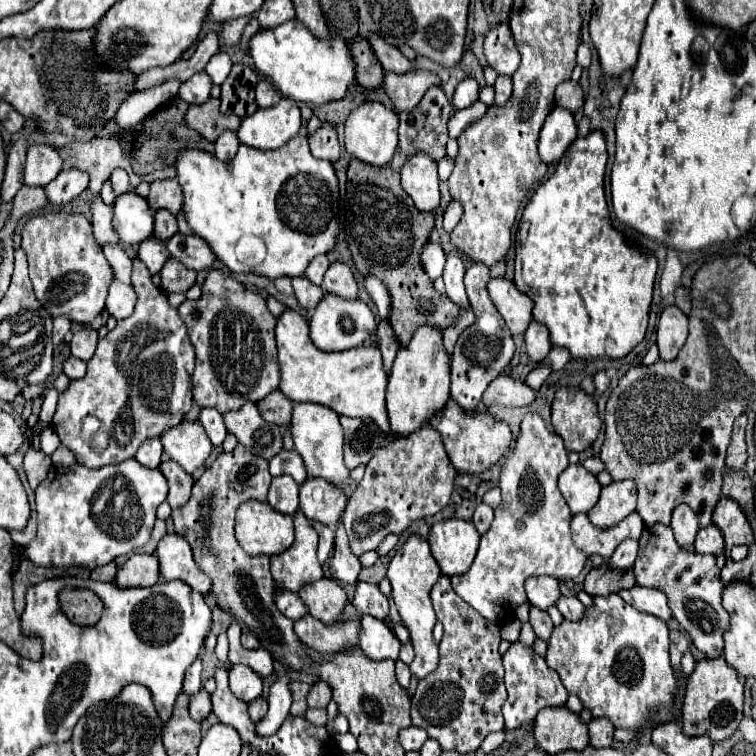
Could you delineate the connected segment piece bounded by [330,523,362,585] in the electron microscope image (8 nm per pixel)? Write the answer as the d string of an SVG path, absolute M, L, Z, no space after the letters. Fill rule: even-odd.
M338 523L336 543L334 543L334 557L332 557L332 563L330 563L330 573L332 573L334 579L338 579L342 583L356 585L360 569L362 569L362 565L360 565L358 557L354 557L348 551L348 537L344 535L344 527L342 527L342 523Z

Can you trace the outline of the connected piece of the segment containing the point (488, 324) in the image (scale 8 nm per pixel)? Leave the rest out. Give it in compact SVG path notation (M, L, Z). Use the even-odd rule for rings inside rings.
M474 263L464 275L464 287L468 293L468 301L476 313L476 321L458 337L458 343L454 347L450 395L466 411L476 409L486 387L504 371L504 367L512 361L512 355L514 355L512 333L508 331L502 315L498 313L498 309L494 307L494 303L486 291L488 281L490 281L490 269L482 263Z

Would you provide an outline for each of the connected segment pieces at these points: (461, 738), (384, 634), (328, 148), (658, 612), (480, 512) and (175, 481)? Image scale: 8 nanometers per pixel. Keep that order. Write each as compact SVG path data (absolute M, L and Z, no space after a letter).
M448 577L436 581L436 585L432 587L432 601L438 621L444 623L444 637L440 641L440 663L436 671L420 679L418 689L412 695L412 725L426 729L428 735L442 745L442 749L458 749L464 755L478 749L488 733L504 729L502 705L506 699L506 689L502 657L498 653L498 645L502 641L500 627L484 619L482 615L476 615L476 611L472 611L472 607L468 607L468 603L464 603L464 599L460 599L452 591Z
M372 615L362 617L362 633L360 633L360 649L372 659L398 659L400 641L388 623L378 621Z
M324 121L316 133L308 135L308 141L310 141L310 151L314 157L328 159L332 163L340 157L340 143L338 143L338 133L334 123Z
M634 585L632 589L624 589L620 591L620 597L630 603L632 607L644 611L644 613L652 613L664 621L668 621L672 617L672 611L668 607L666 595L658 589L648 589L648 587L640 587Z
M480 503L474 511L474 517L472 517L472 523L476 525L478 533L484 535L488 529L490 529L490 523L492 523L492 517L494 517L494 509L488 507L486 503Z
M166 461L160 465L160 471L164 473L164 477L168 479L168 487L170 487L170 493L168 493L168 503L172 509L176 507L182 507L188 499L190 499L190 493L192 493L192 485L194 485L194 479L190 473L186 473L180 465L176 465L174 461Z

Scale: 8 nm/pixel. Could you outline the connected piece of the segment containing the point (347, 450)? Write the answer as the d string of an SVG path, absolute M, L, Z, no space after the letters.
M342 415L340 423L344 429L344 465L348 469L366 465L376 447L380 447L380 429L372 423L372 419Z

